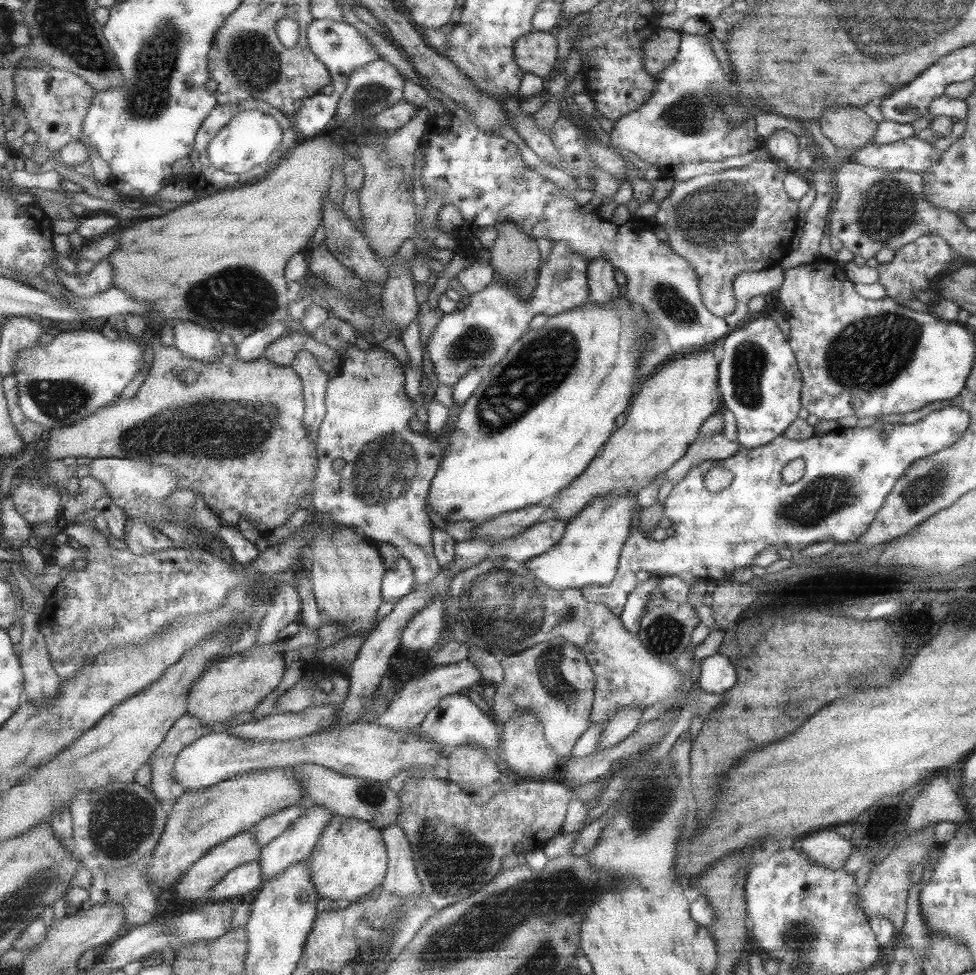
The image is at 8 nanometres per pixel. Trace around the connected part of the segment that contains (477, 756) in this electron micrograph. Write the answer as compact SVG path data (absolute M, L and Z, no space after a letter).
M473 745L455 747L449 752L447 779L465 790L478 791L495 786L503 776L495 761L489 753Z

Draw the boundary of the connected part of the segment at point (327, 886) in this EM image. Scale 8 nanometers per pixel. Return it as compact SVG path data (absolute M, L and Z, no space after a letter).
M333 816L333 821L329 823L318 845L307 858L312 881L321 898L355 903L382 886L390 864L382 831L369 822Z

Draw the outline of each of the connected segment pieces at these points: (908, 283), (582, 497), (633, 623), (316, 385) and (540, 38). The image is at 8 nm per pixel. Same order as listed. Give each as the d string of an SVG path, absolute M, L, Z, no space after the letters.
M927 234L919 236L909 245L903 245L894 251L893 259L885 265L878 265L877 283L885 289L886 296L892 298L896 303L907 306L904 300L908 299L913 292L929 292L930 286L934 280L941 275L949 272L951 265L951 249L945 240Z
M711 347L675 355L665 362L651 378L645 378L627 409L625 422L615 429L611 440L604 444L597 458L579 479L542 507L523 507L486 520L477 527L472 539L485 537L502 541L519 535L549 517L569 522L599 495L613 489L638 492L641 487L647 486L654 476L666 471L687 452L688 446L697 438L699 427L704 420L721 411L717 367L718 363Z
M651 578L644 581L637 581L632 587L631 592L627 595L626 603L619 613L620 620L626 629L635 633L638 631L638 624L640 623L639 615L643 610L645 611L650 605L650 601L656 595L658 583Z
M301 351L291 366L302 376L306 398L304 425L317 441L319 429L327 414L326 394L332 375L321 368L321 362L309 351Z
M531 32L515 43L515 56L526 73L550 79L559 60L557 38L554 33Z

